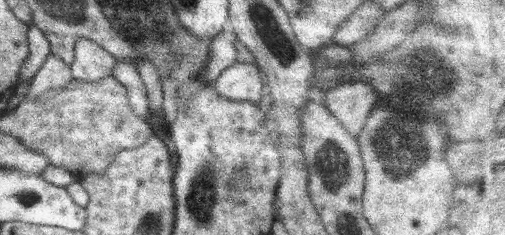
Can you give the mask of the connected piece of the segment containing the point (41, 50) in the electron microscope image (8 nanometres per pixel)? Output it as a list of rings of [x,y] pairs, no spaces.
[[[32,24],[27,32],[29,53],[19,70],[20,83],[33,79],[35,74],[43,67],[44,61],[51,53],[49,40],[44,33]]]

